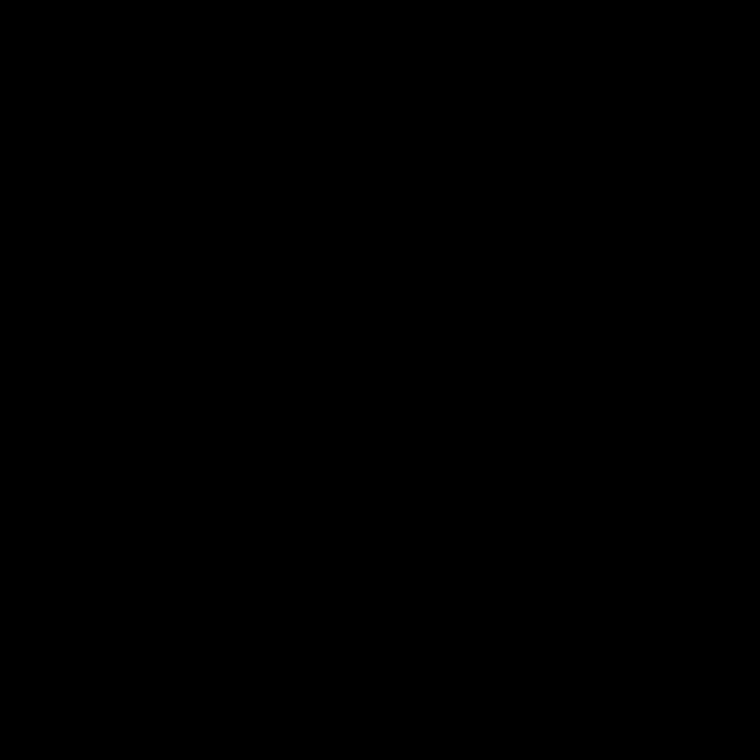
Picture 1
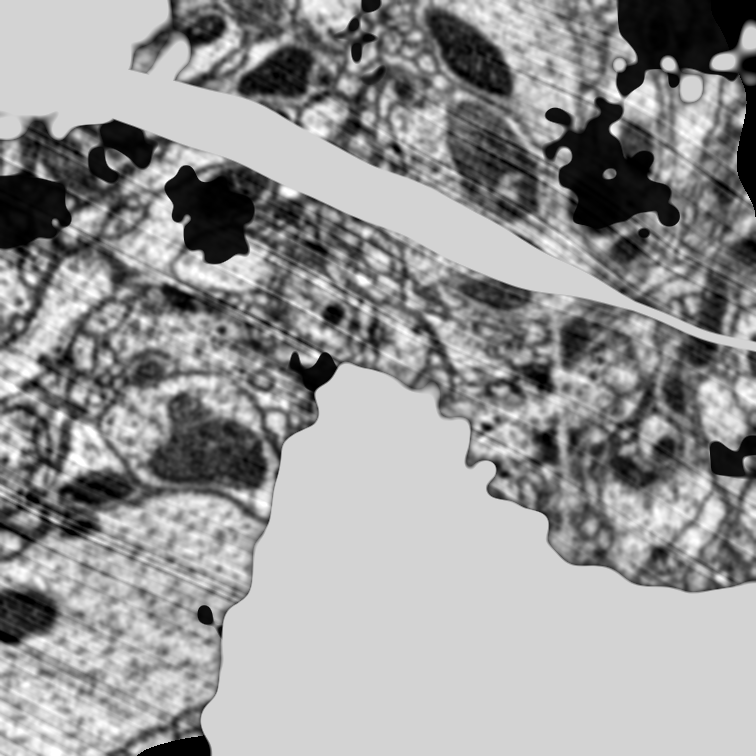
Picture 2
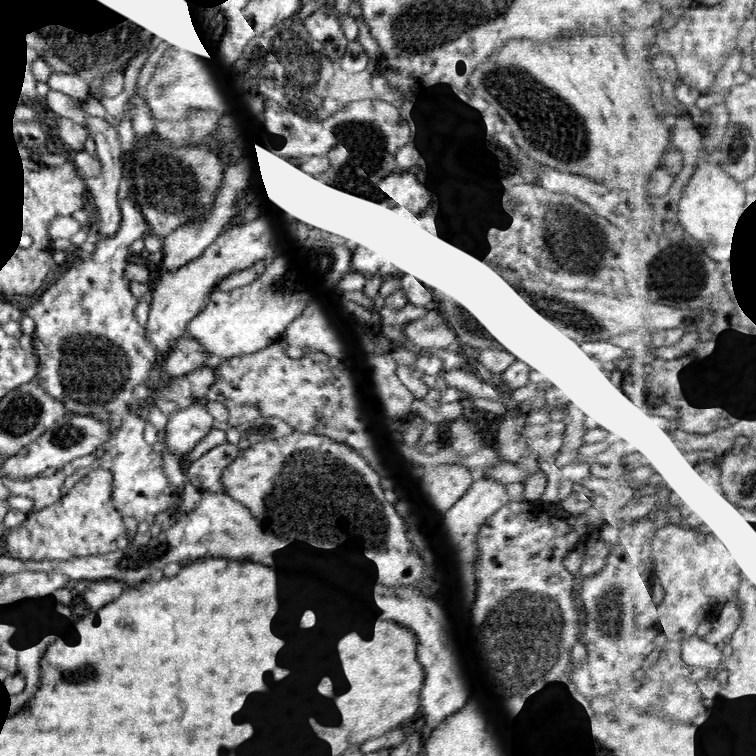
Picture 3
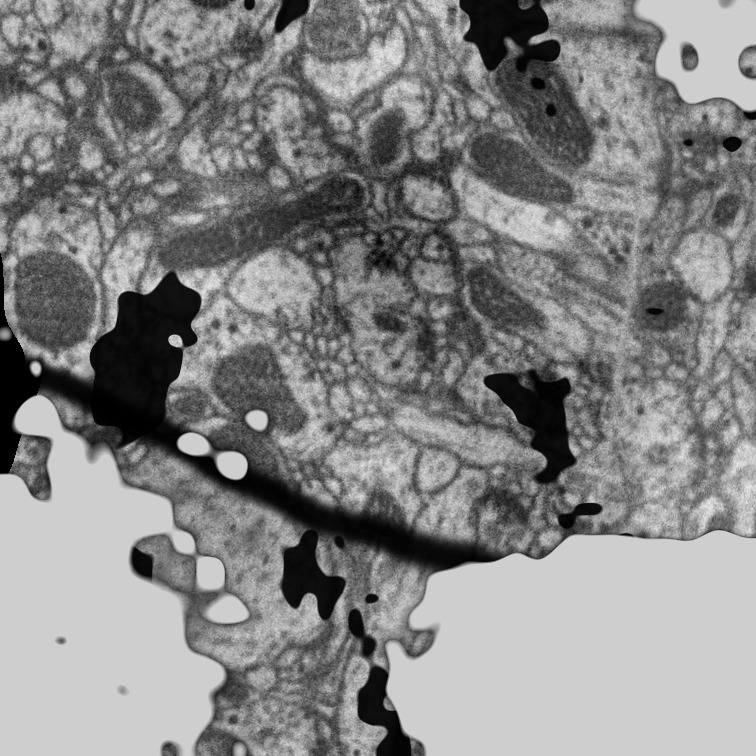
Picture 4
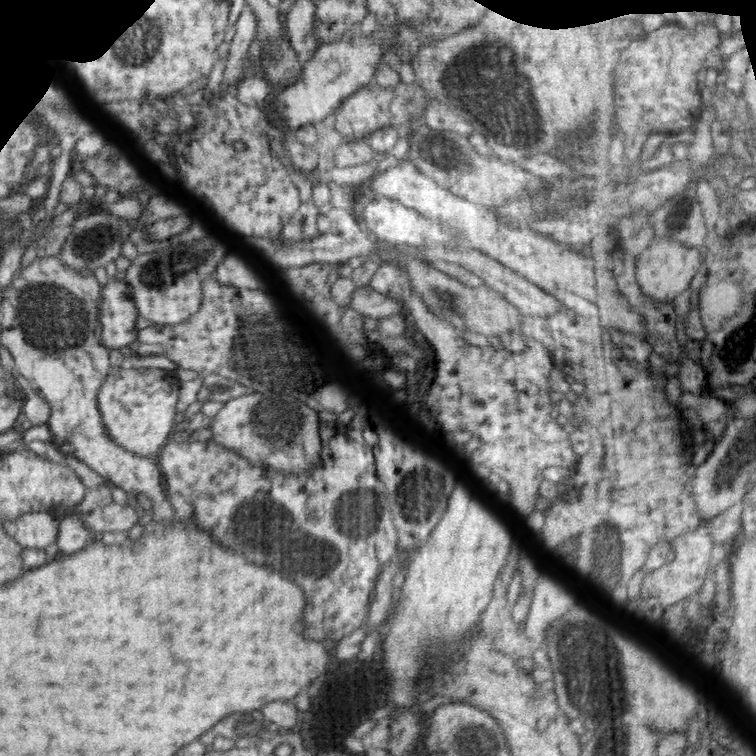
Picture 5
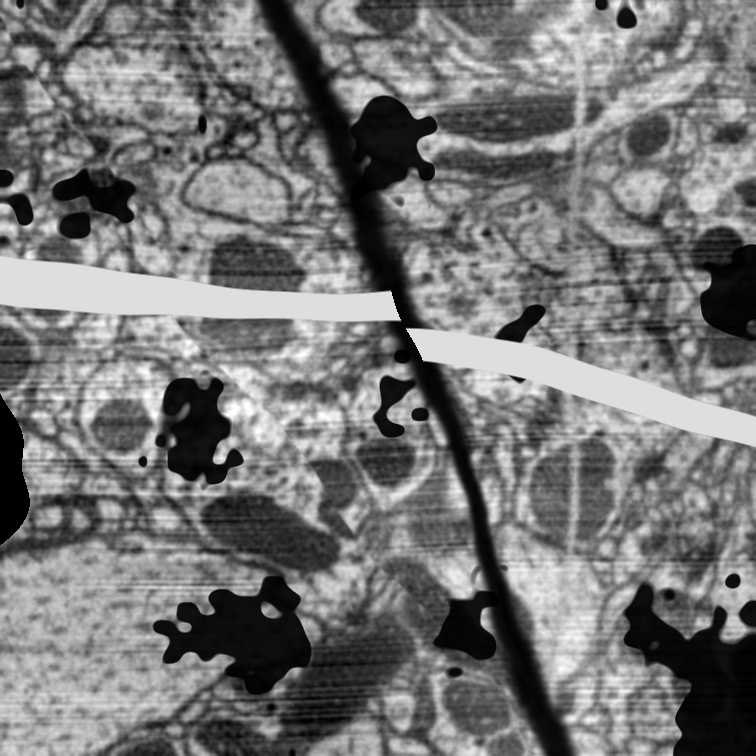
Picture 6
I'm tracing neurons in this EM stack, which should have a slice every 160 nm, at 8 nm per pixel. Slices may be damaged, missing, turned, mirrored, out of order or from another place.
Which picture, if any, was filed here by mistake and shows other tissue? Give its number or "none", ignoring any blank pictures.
none

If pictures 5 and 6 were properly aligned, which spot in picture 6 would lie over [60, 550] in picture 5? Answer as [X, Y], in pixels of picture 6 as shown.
[59, 528]

